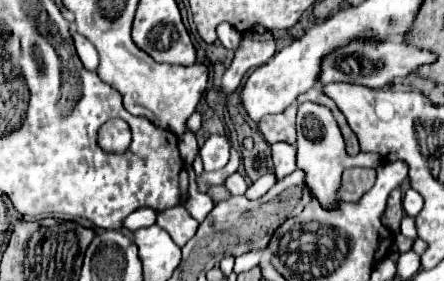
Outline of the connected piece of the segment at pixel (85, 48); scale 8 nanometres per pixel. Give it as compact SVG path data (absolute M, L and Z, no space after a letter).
M72 23L70 27L72 27L72 37L74 37L74 45L76 45L78 57L84 61L84 65L86 65L86 69L88 69L88 71L96 71L96 69L98 69L98 63L100 63L96 47L94 47L86 37L82 37L82 35L78 35L78 33L76 33L74 23Z

